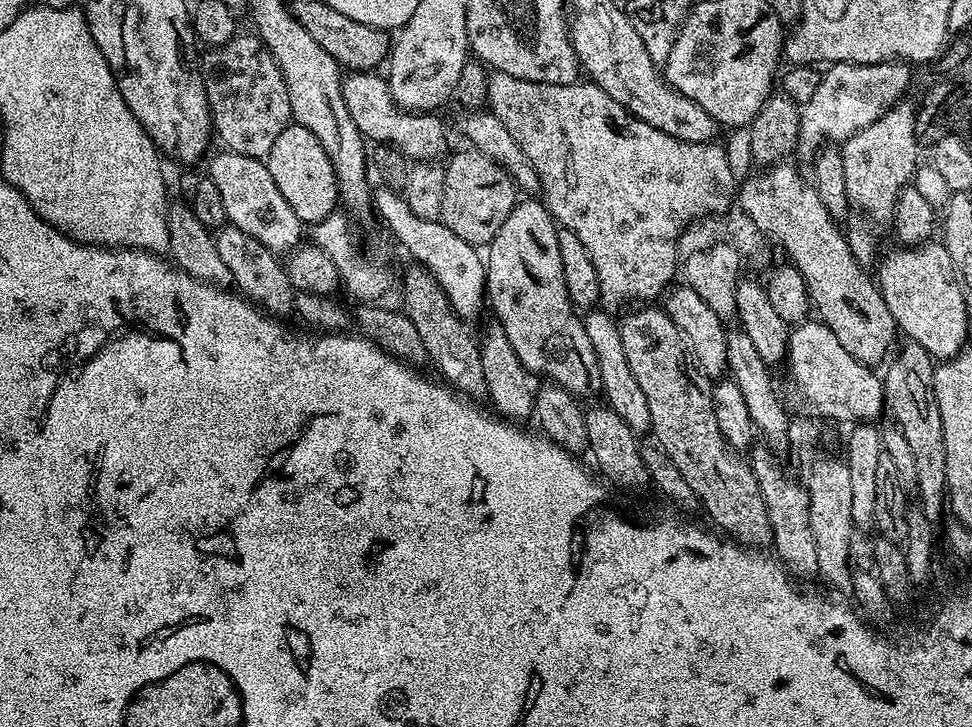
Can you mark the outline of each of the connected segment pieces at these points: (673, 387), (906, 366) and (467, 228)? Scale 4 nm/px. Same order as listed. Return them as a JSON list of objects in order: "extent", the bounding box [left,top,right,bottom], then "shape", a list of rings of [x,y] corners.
[{"extent":[618,306,772,546],"shape":[[[636,306],[633,312],[628,312],[624,317],[619,317],[618,323],[620,326],[620,337],[622,338],[622,351],[626,354],[626,362],[630,362],[630,371],[634,374],[634,379],[638,381],[638,386],[642,386],[642,394],[646,394],[646,406],[650,406],[650,422],[652,427],[650,429],[651,435],[655,436],[658,442],[662,444],[663,449],[670,454],[671,461],[675,466],[678,466],[678,471],[682,474],[682,477],[686,480],[693,497],[698,501],[702,507],[708,511],[710,519],[714,520],[717,524],[715,527],[720,529],[723,533],[726,533],[729,537],[732,537],[737,544],[743,544],[745,546],[768,546],[772,543],[772,527],[770,526],[770,518],[766,514],[766,502],[762,498],[762,490],[758,490],[758,478],[754,478],[752,473],[752,465],[747,459],[744,460],[737,449],[729,446],[724,441],[724,435],[722,430],[718,430],[718,418],[714,414],[714,404],[712,402],[712,384],[709,377],[698,374],[697,369],[694,367],[693,361],[690,359],[690,353],[688,351],[688,344],[684,341],[684,336],[680,332],[678,326],[674,326],[674,322],[664,311],[663,307],[656,306],[656,308],[648,308],[652,306]]]},{"extent":[882,342,946,522],"shape":[[[904,342],[899,345],[900,353],[887,361],[888,369],[882,372],[884,381],[884,403],[892,411],[895,427],[902,430],[910,451],[914,454],[916,482],[914,490],[920,494],[918,501],[924,507],[926,518],[936,522],[946,512],[946,446],[942,438],[942,414],[938,414],[938,402],[934,394],[934,358],[920,344]]]},{"extent":[439,150,518,246],"shape":[[[475,150],[468,152],[456,152],[452,157],[447,157],[448,164],[443,165],[445,181],[442,184],[442,204],[439,216],[440,223],[446,226],[446,230],[458,234],[462,242],[470,242],[477,246],[487,246],[491,244],[494,234],[502,230],[502,222],[510,214],[510,210],[518,202],[518,189],[512,176],[496,161],[491,160],[486,154]]]}]

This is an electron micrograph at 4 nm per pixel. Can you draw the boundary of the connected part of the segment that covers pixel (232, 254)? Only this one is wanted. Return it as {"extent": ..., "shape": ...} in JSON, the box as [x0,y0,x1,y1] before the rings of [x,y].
{"extent":[214,226,294,317],"shape":[[[231,226],[220,228],[214,237],[219,257],[226,262],[226,267],[232,275],[232,284],[239,293],[251,300],[253,304],[263,308],[270,316],[291,317],[294,312],[294,289],[288,277],[288,269],[282,263],[281,257],[266,246],[262,246],[258,238],[250,238],[250,234]]]}

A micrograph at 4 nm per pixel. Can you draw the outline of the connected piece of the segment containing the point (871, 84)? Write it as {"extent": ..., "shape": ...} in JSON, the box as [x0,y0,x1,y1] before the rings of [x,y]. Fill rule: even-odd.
{"extent":[799,60,914,154],"shape":[[[887,60],[881,64],[833,64],[821,75],[814,98],[800,108],[799,147],[809,154],[829,142],[849,140],[858,130],[870,126],[886,110],[901,103],[903,94],[914,80],[907,63]]]}

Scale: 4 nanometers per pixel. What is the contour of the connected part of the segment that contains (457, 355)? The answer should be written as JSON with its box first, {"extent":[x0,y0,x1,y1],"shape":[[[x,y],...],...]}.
{"extent":[403,266,487,398],"shape":[[[411,266],[404,272],[404,305],[403,311],[418,330],[419,337],[425,346],[425,354],[430,364],[440,373],[439,379],[453,390],[459,390],[472,398],[487,397],[486,378],[482,374],[482,358],[477,337],[467,323],[460,319],[450,306],[442,286],[428,273],[428,269]]]}

